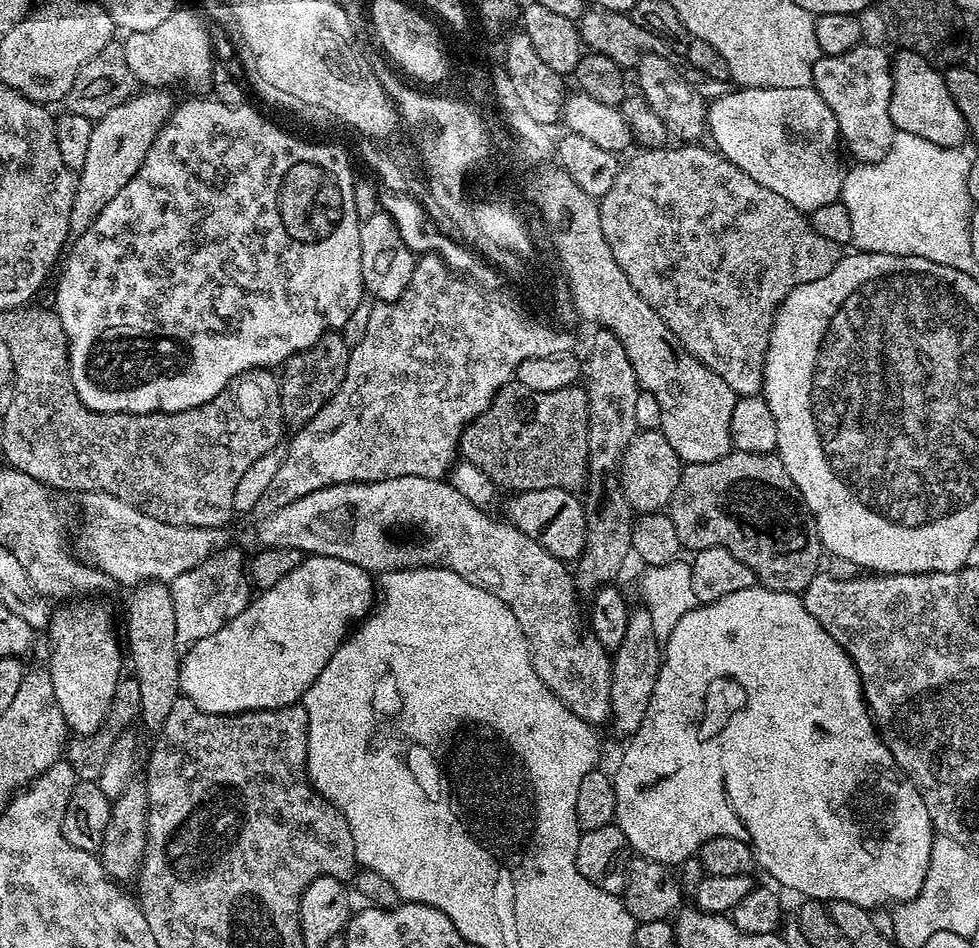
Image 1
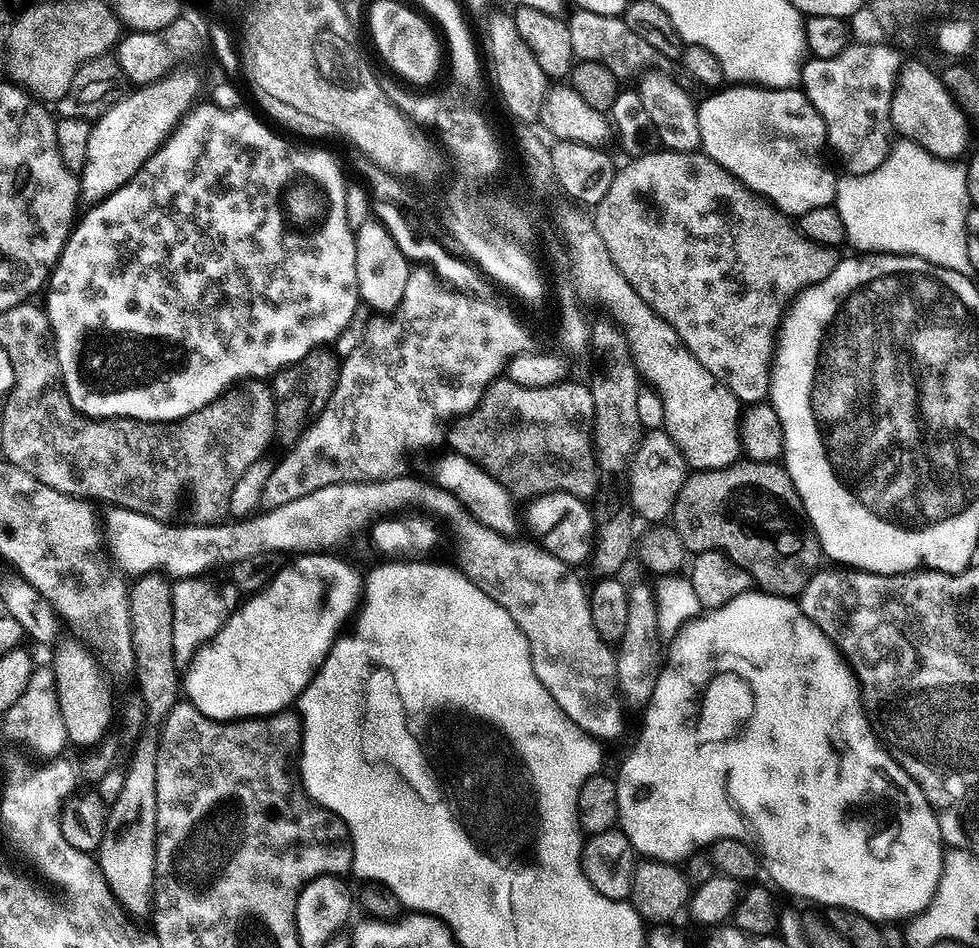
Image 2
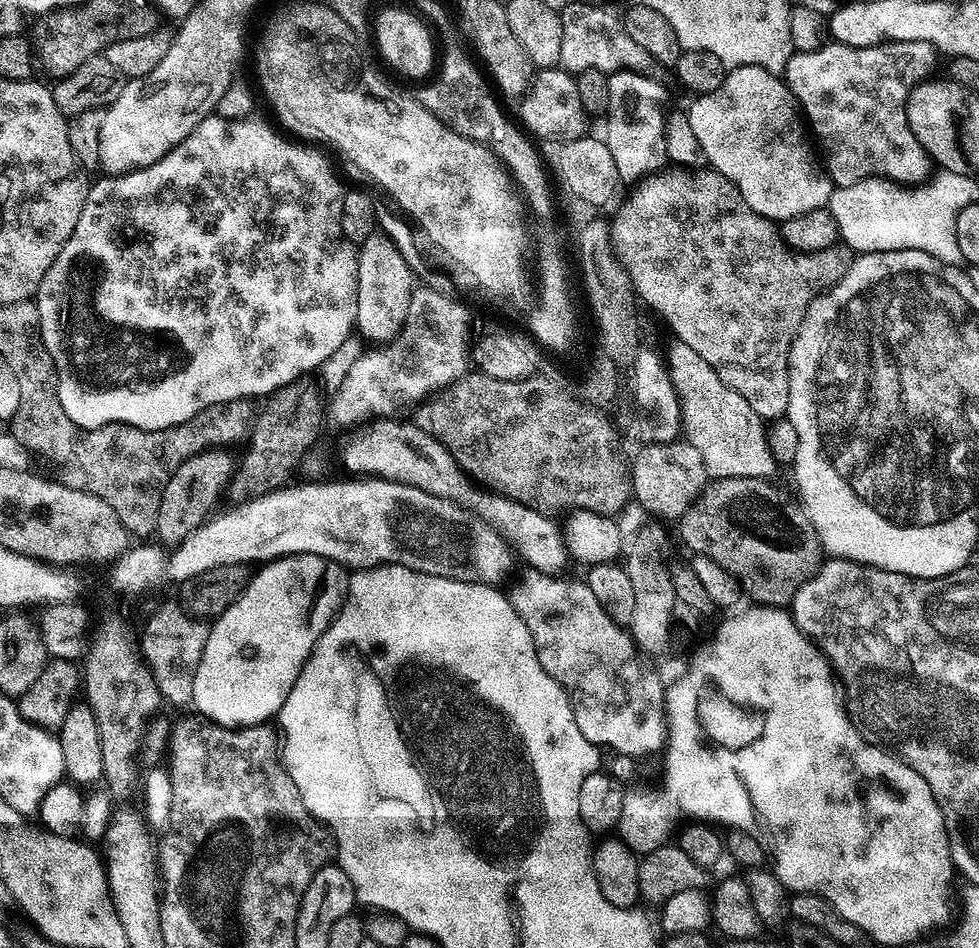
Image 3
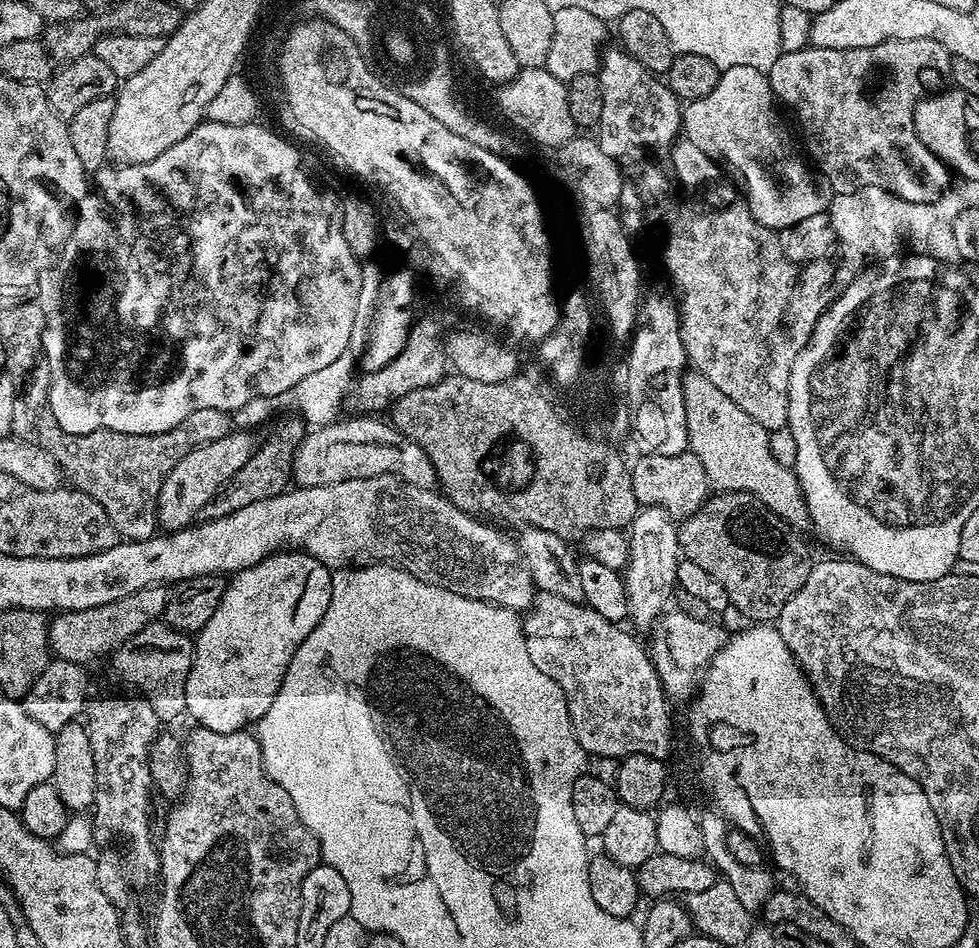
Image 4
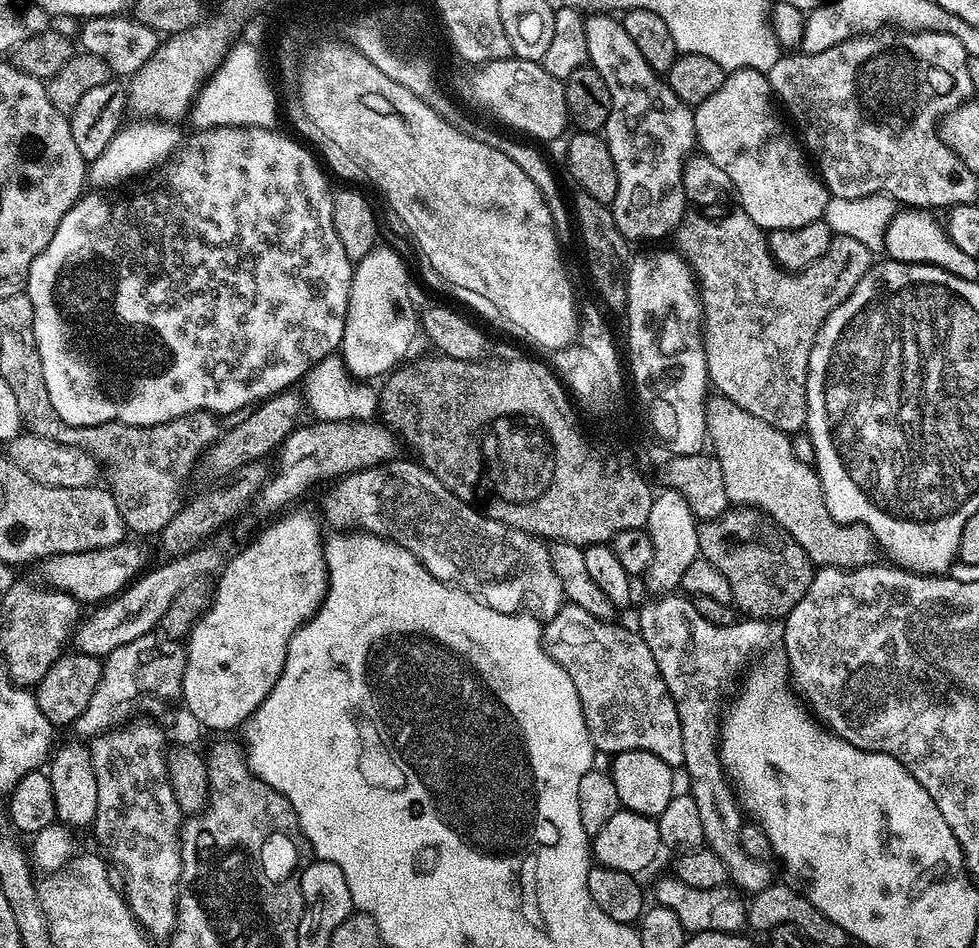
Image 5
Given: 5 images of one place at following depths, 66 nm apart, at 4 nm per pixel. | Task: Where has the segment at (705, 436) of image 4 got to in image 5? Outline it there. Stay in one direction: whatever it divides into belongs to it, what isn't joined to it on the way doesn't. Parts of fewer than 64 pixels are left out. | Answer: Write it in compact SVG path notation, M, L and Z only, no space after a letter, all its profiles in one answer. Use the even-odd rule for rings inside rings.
M712 394L704 405L704 431L707 443L717 467L720 468L721 481L726 488L729 501L736 506L755 506L771 516L772 521L784 528L802 546L813 565L825 568L862 568L873 563L872 535L861 524L839 524L829 515L824 505L824 495L820 479L812 464L798 462L793 454L789 433L780 432L770 422L762 422L762 418L754 418L742 406L730 402L725 396Z

